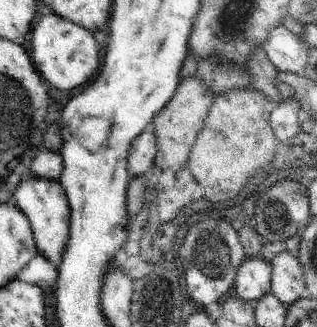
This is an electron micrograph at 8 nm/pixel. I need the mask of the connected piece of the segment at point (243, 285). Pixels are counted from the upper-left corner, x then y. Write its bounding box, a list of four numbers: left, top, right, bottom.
[234,253,272,302]

